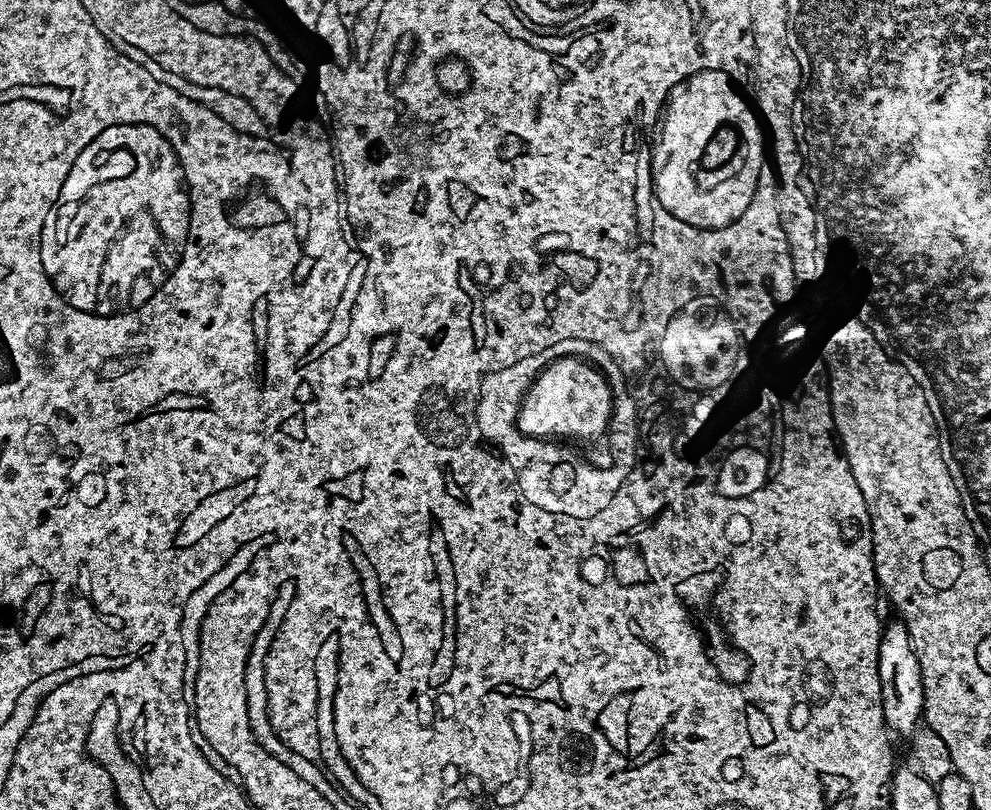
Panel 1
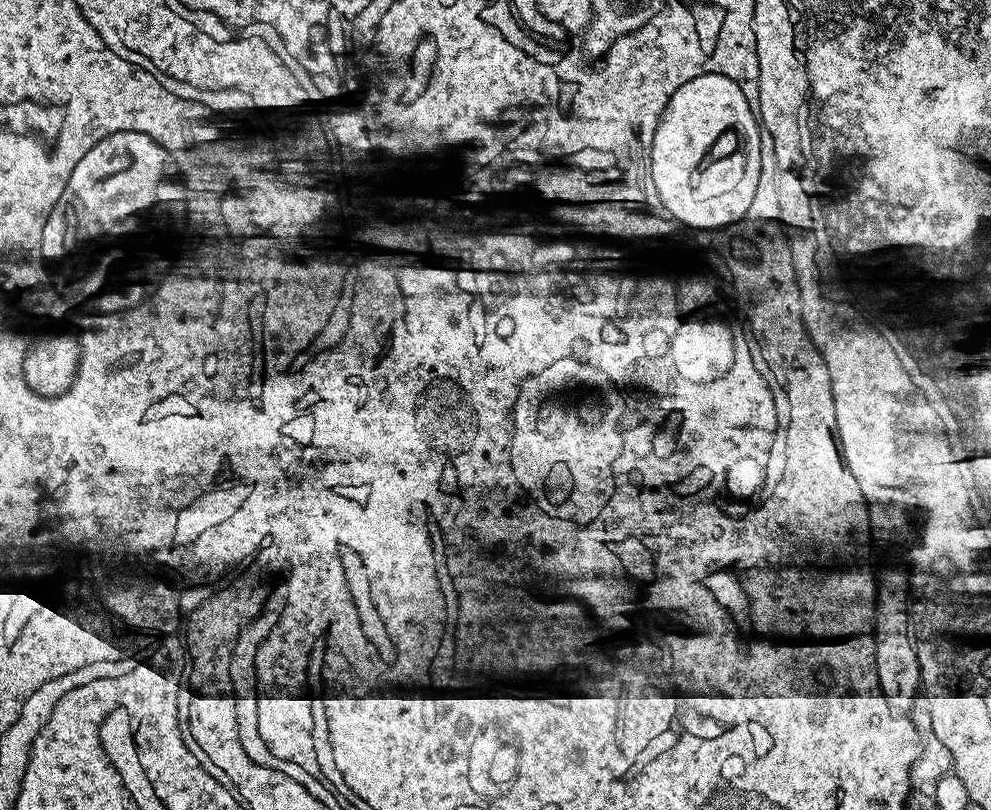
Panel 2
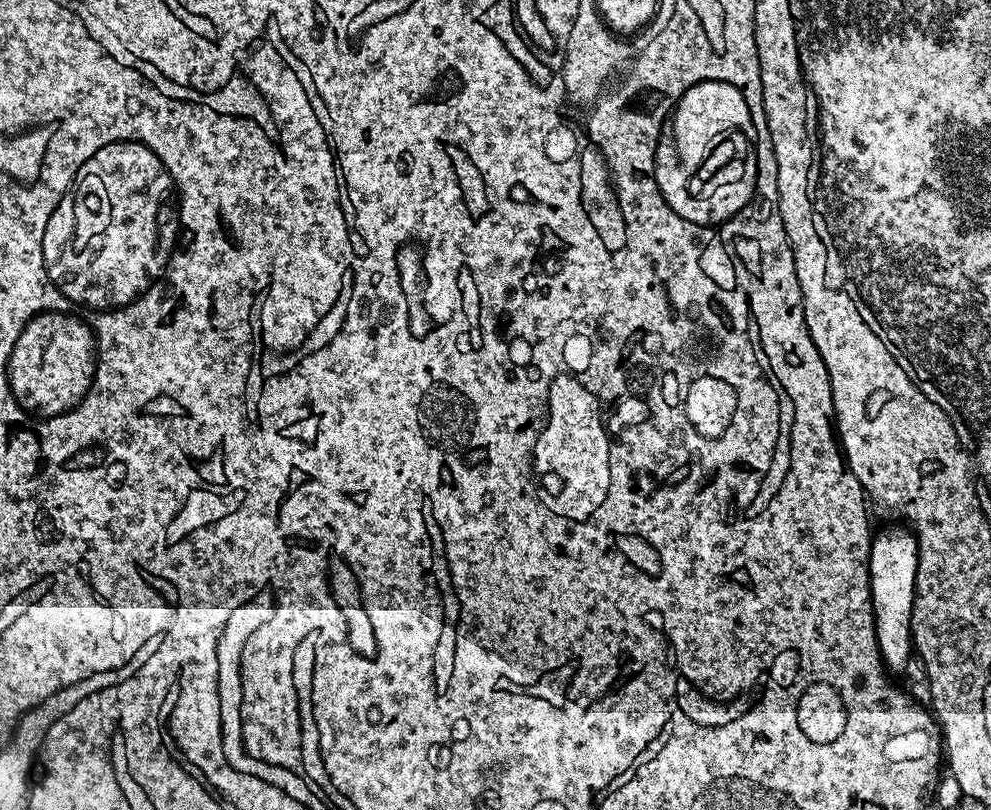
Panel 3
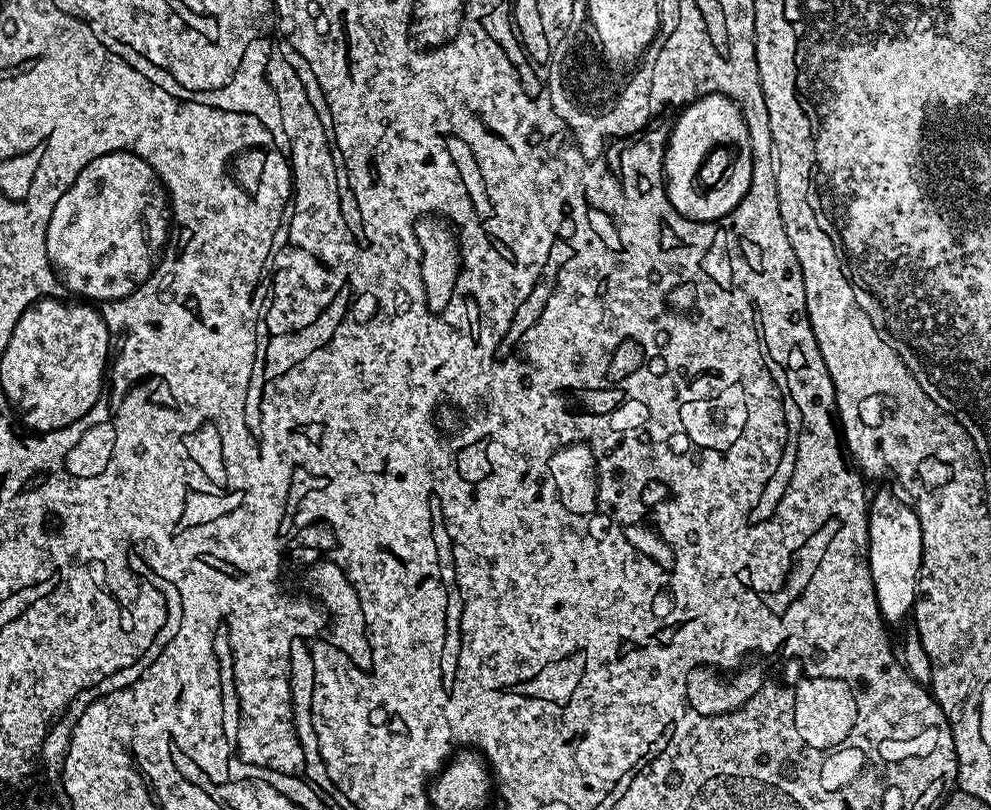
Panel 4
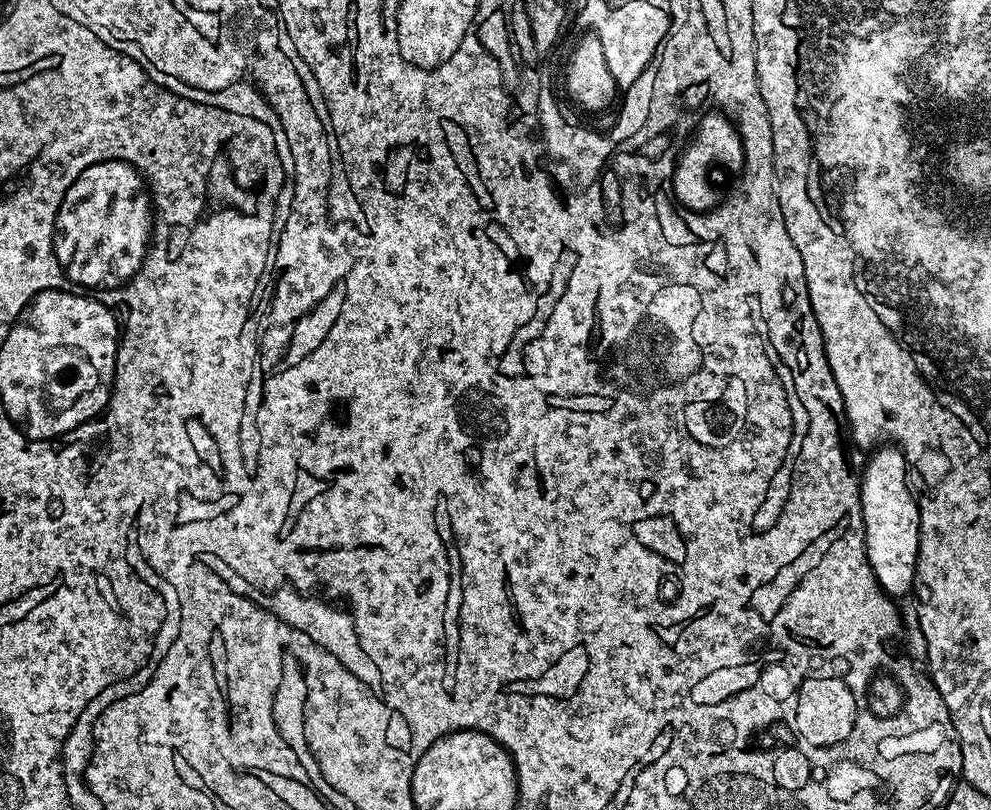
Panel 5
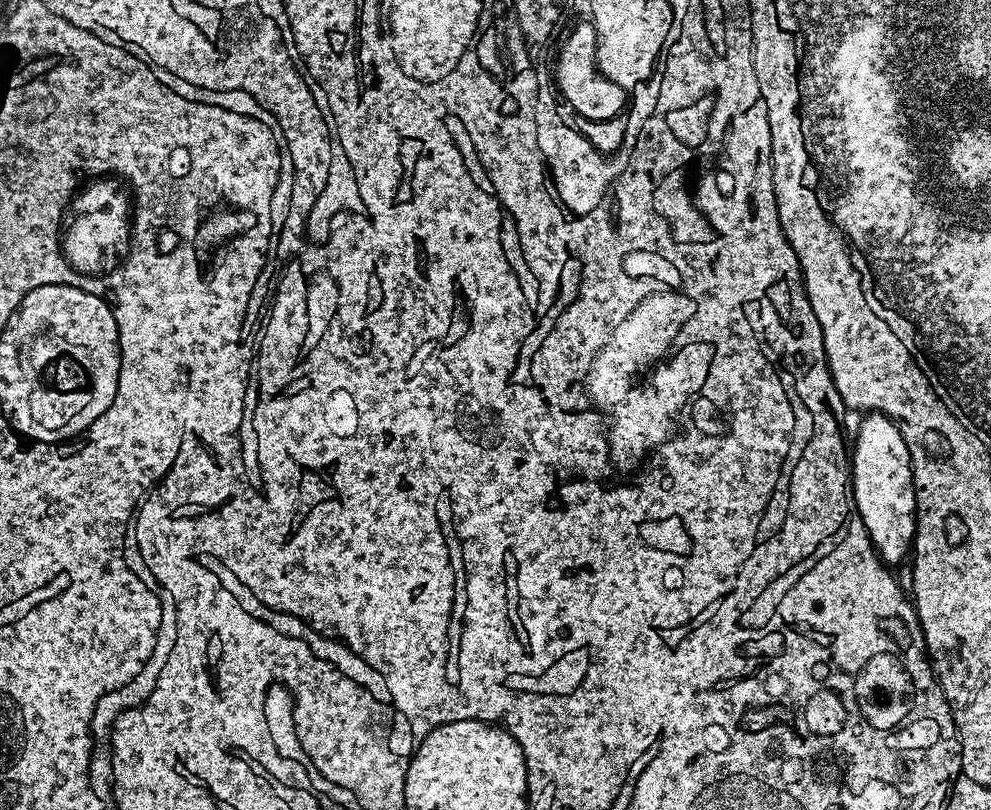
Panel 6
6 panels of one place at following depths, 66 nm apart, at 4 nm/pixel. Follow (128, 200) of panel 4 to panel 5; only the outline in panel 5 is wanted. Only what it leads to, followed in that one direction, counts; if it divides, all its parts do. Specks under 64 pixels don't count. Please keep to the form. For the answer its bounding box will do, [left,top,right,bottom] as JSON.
[52,160,154,290]

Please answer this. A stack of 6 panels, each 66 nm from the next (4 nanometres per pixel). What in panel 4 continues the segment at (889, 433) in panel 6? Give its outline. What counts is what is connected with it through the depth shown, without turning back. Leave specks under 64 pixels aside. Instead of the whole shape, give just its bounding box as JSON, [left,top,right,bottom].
[868,492,922,626]

